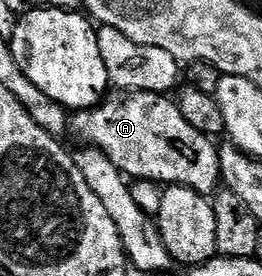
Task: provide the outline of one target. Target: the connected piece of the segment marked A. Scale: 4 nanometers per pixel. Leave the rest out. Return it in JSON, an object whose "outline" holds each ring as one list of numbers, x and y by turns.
{"outline":[[115,90,105,96,101,105,93,108,91,126,87,126,85,118,87,116,83,116,83,122,77,122,79,132,83,132,85,136,89,134,89,138,101,138,99,149,104,151,126,177,163,182,165,186,187,186,206,196,214,195,220,187,221,169,219,168,218,147,212,143,214,141,208,135,199,132,197,128,187,123,183,114,179,112,176,101,168,95,149,93,146,90]]}

